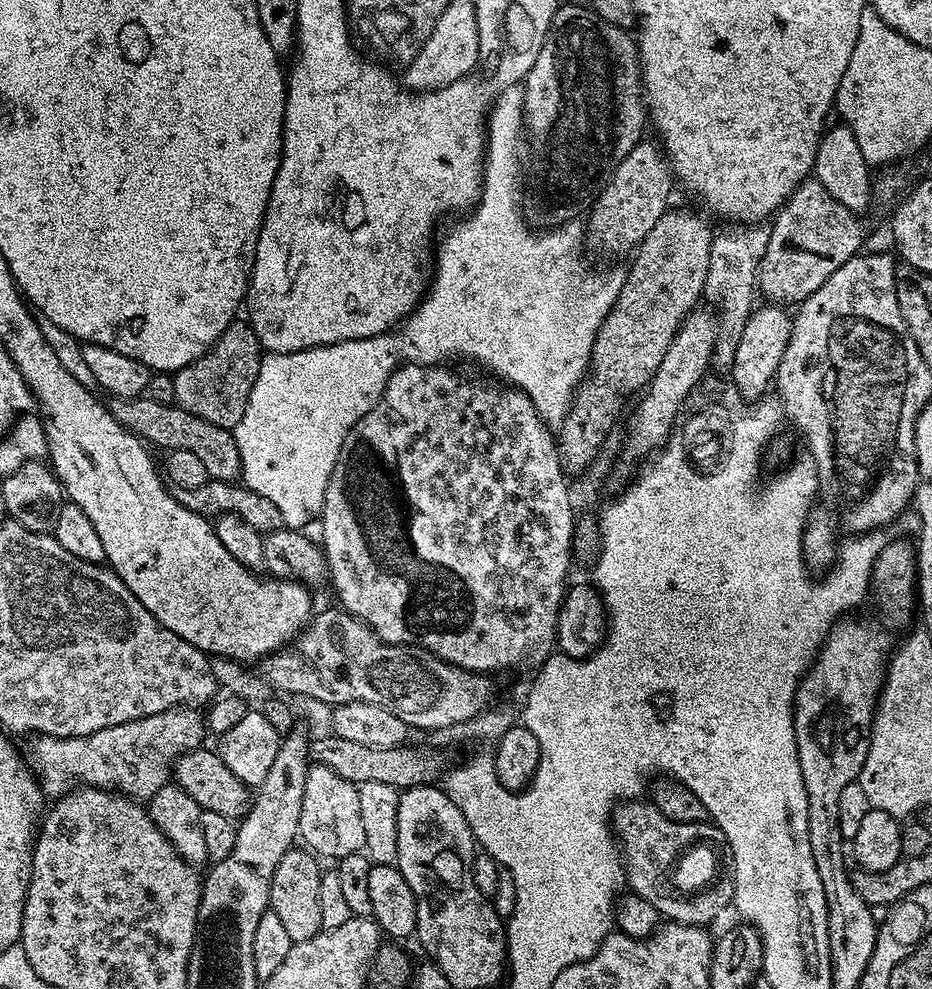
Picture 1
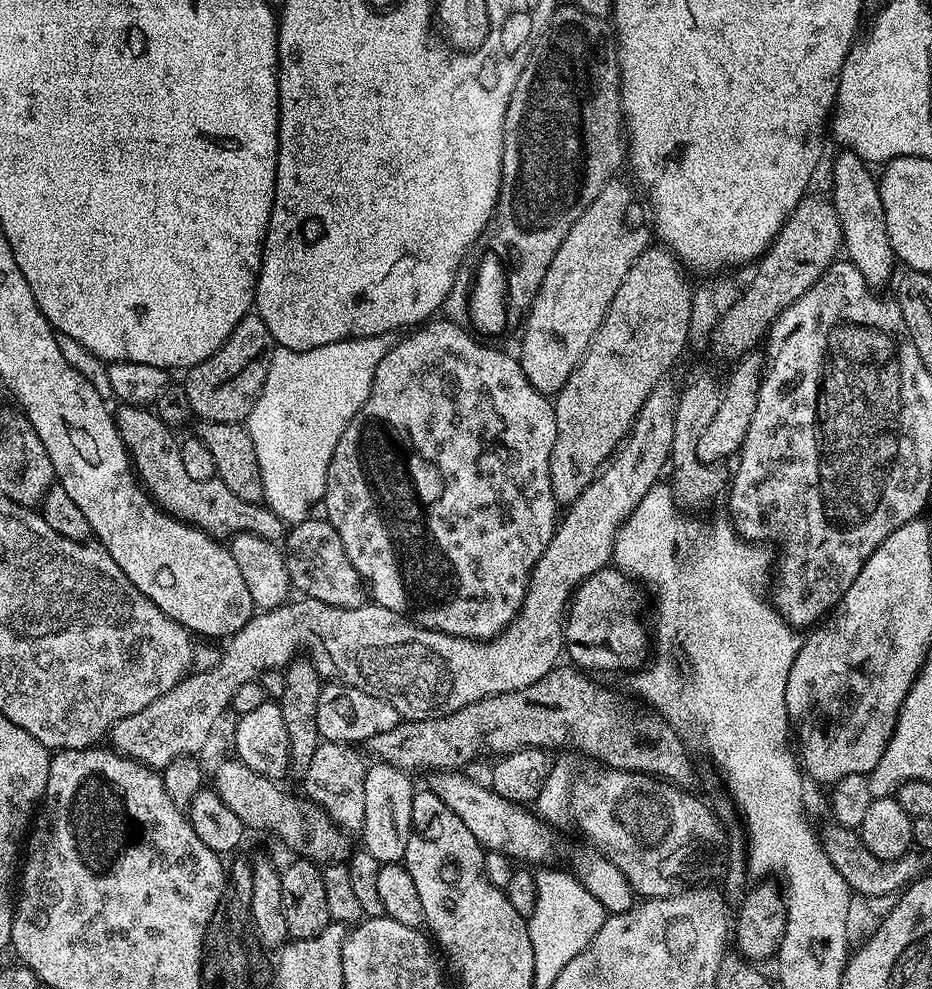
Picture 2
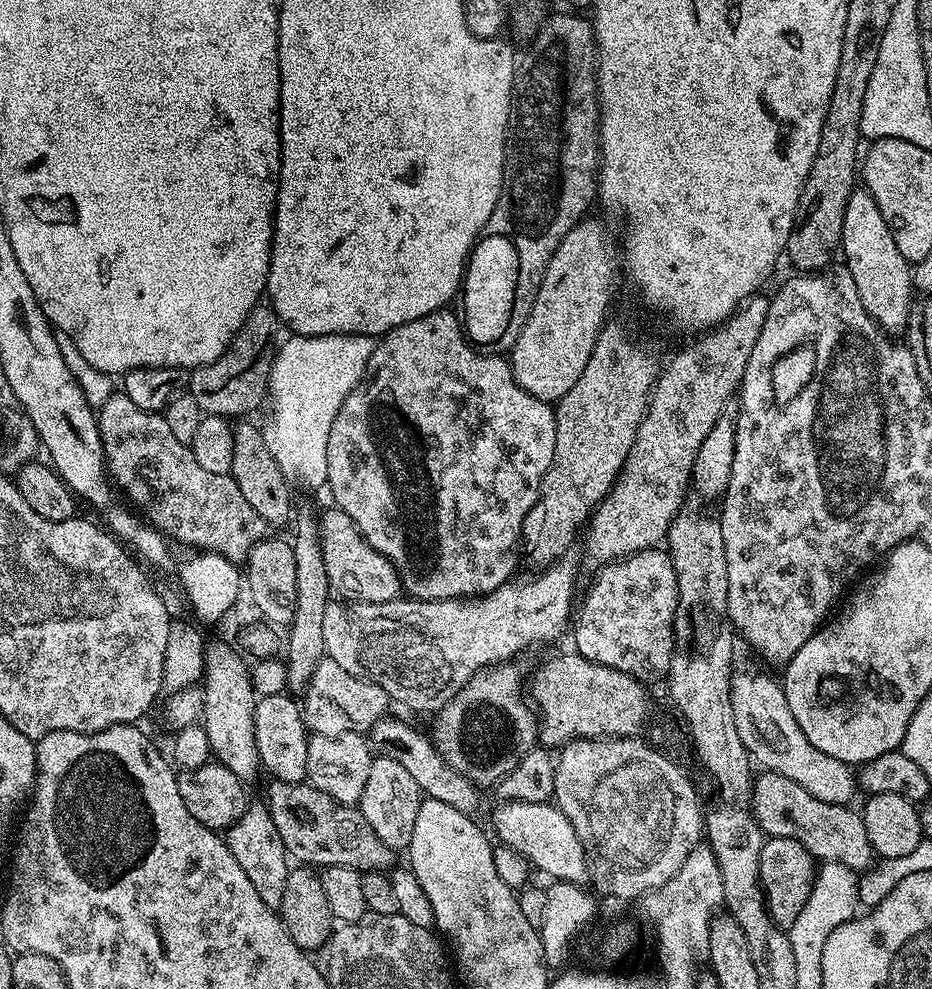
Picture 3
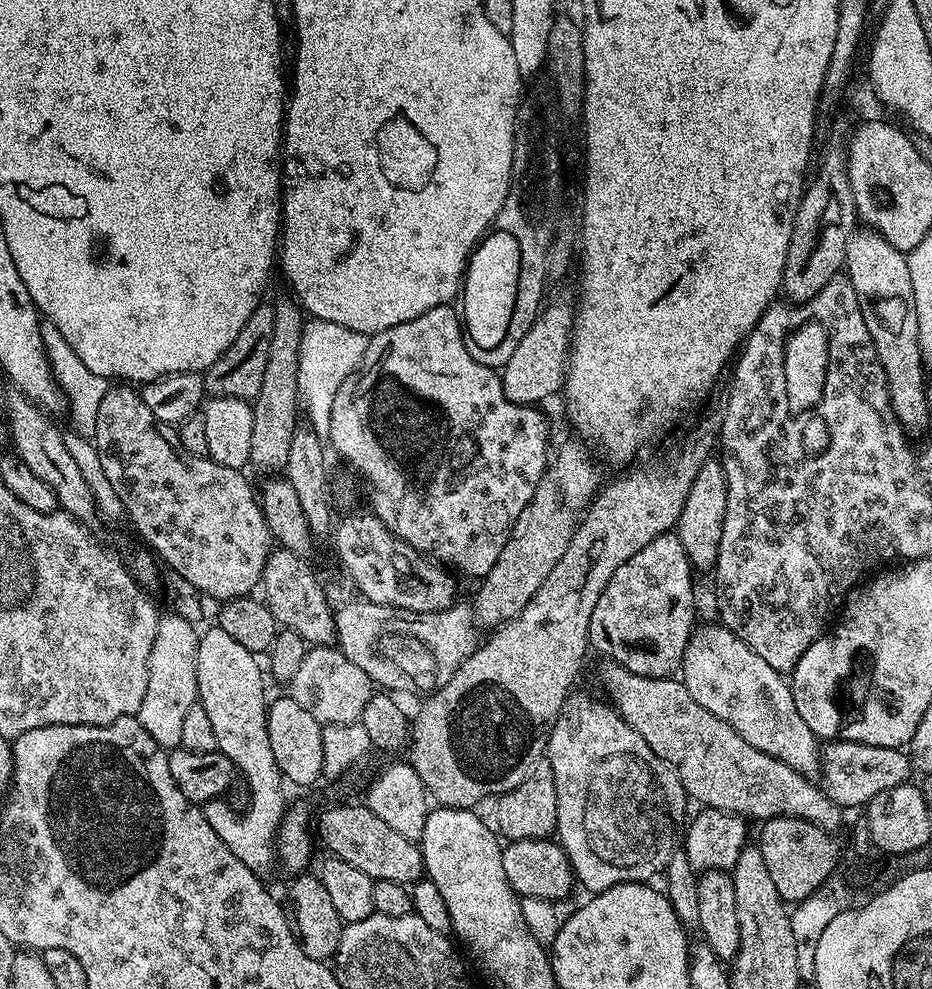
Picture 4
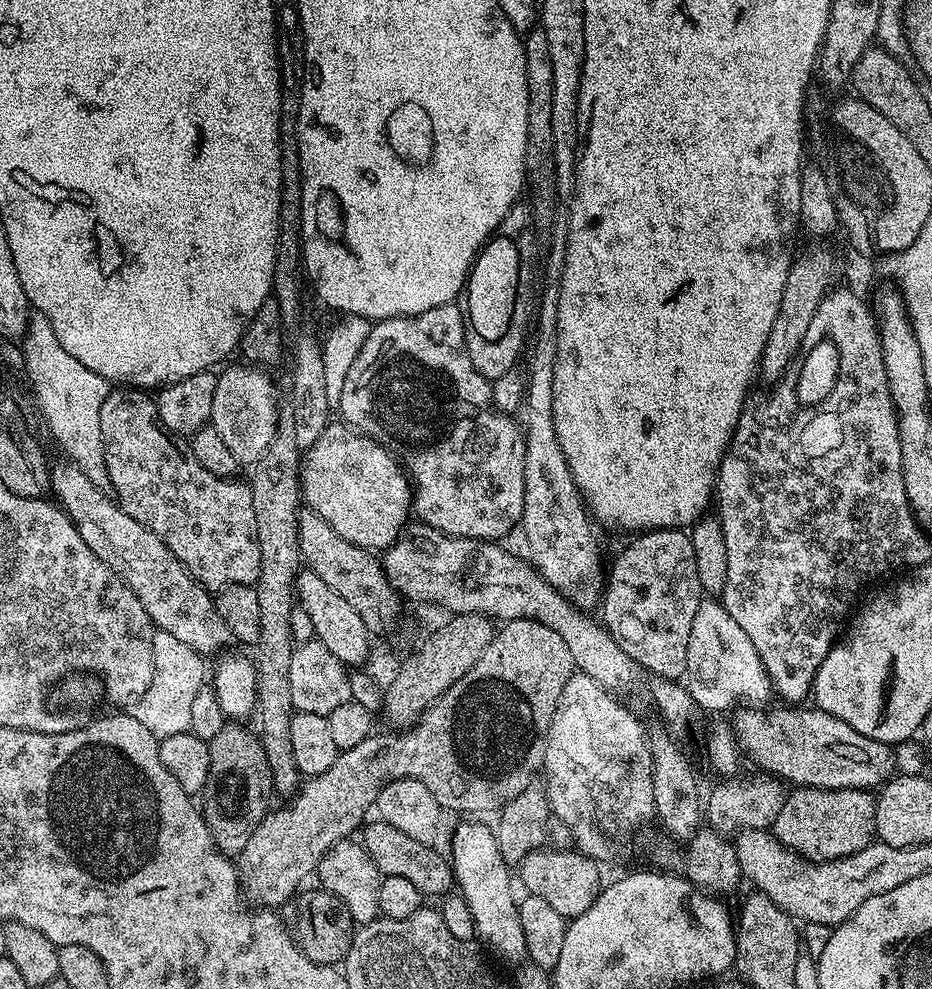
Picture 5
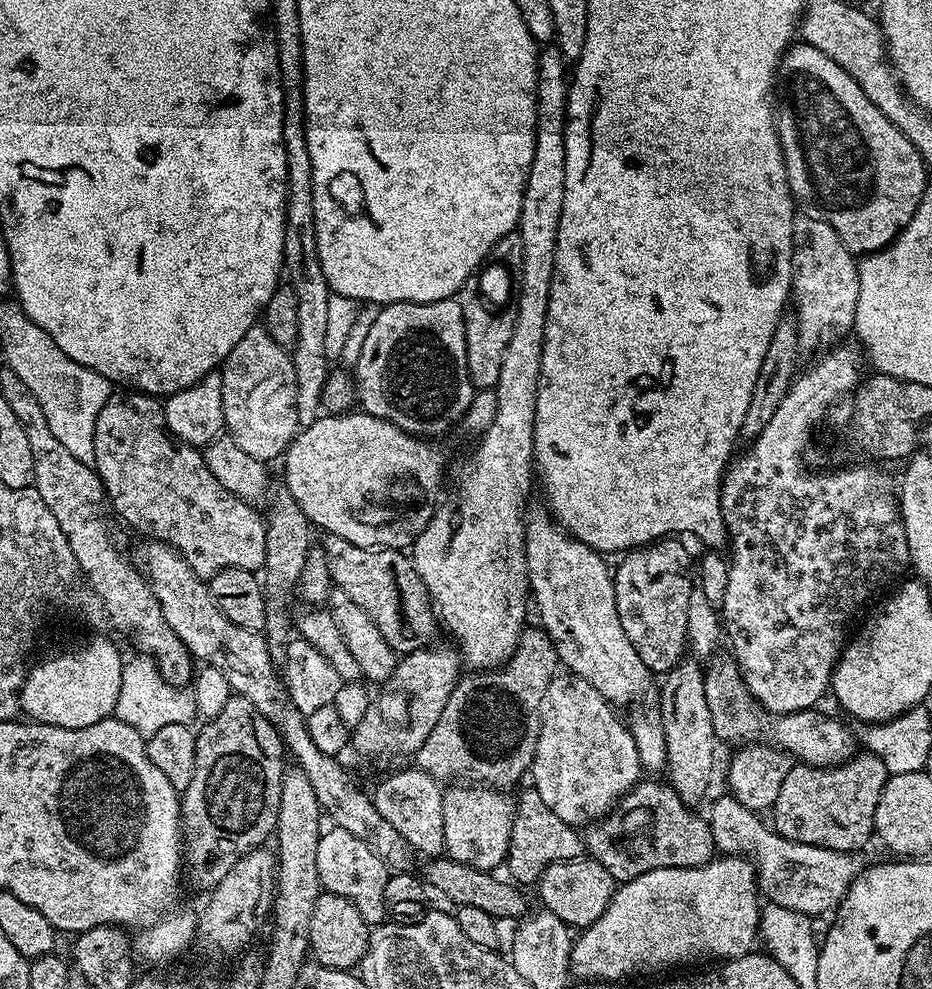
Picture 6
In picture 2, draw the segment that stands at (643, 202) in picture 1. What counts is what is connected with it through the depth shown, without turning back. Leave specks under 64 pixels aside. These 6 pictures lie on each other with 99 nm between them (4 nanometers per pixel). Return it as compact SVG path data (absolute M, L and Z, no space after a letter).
M613 178L586 206L582 218L570 226L526 313L518 359L530 386L539 392L555 394L562 390L586 354L590 338L602 326L602 318L606 318L606 310L610 310L610 302L614 302L614 294L618 294L630 266L650 246L647 227L627 228L633 185L620 179Z

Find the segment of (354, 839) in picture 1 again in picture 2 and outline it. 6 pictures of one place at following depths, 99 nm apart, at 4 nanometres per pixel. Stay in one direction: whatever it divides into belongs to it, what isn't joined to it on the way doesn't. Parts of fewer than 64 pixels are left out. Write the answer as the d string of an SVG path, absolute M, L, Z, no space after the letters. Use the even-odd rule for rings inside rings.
M322 742L310 766L302 777L303 795L316 803L317 808L336 825L349 834L359 833L366 818L366 774L365 757L351 744L333 744ZM358 752L358 753L356 753ZM360 756L361 757L360 757Z

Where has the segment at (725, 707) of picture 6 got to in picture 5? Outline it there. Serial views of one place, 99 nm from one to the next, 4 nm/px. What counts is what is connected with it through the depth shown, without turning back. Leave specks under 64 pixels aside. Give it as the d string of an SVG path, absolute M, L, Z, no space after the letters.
M744 706L735 713L730 727L741 753L764 768L765 773L802 788L863 788L876 790L893 775L894 752L877 740L858 734L846 722L818 707L780 706L764 713L759 707Z

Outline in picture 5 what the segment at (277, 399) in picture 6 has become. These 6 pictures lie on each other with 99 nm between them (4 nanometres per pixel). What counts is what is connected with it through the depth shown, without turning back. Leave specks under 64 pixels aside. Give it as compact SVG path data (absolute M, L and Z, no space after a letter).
M230 364L216 378L210 427L218 430L218 438L226 442L237 465L252 466L262 458L263 452L274 438L280 414L278 403L276 404L276 388L272 385L271 378L264 373L267 371L263 367Z

